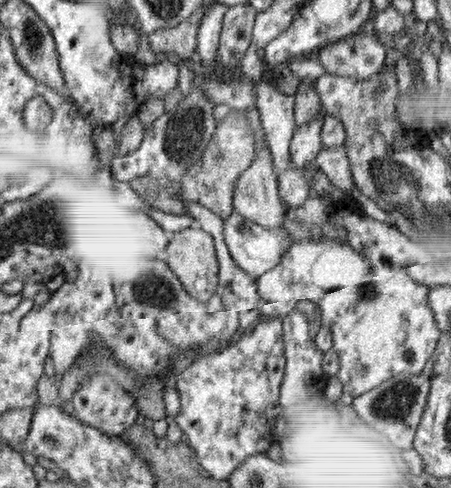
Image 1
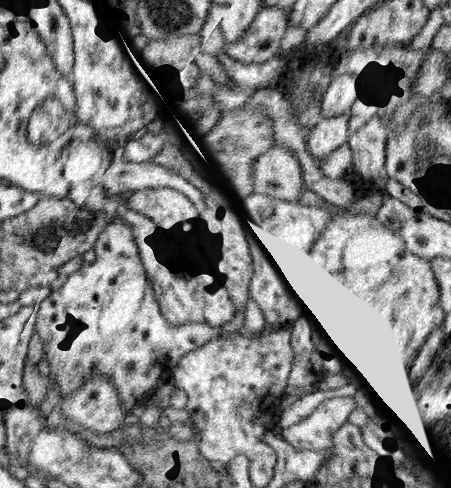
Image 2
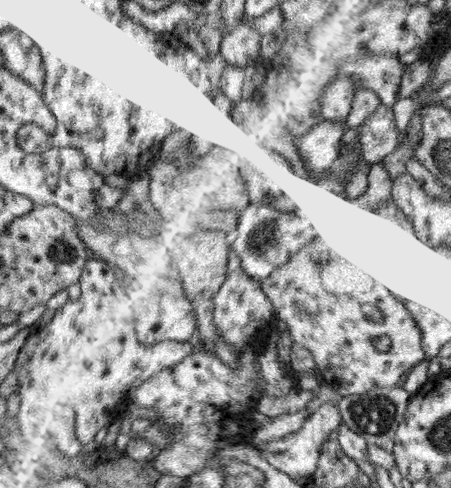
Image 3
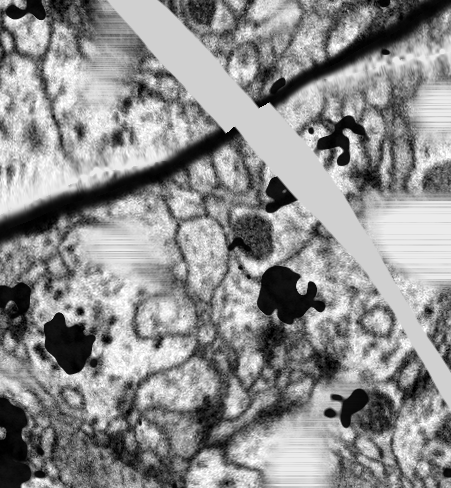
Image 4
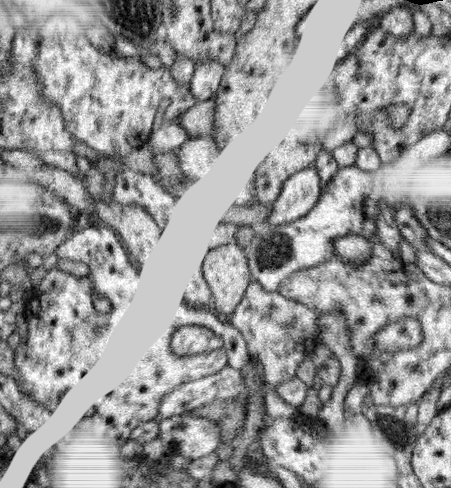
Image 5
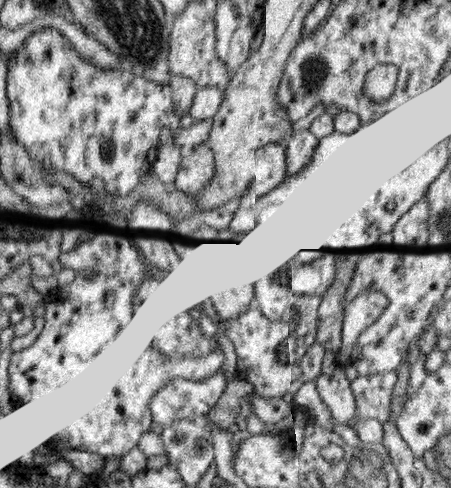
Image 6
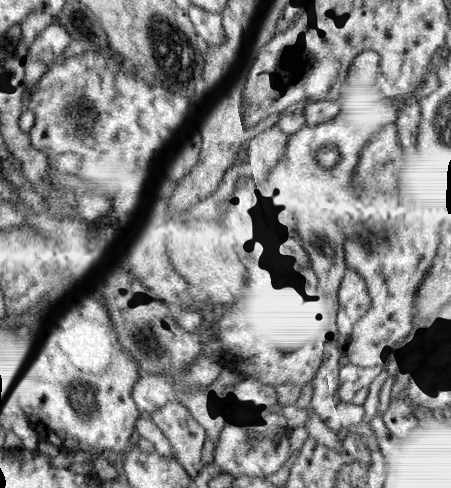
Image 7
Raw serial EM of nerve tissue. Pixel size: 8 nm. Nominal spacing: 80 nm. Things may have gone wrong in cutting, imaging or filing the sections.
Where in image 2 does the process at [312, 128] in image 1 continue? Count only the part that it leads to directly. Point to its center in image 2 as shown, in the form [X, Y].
[330, 134]

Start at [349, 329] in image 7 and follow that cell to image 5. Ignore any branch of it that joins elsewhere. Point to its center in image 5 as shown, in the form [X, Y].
[404, 335]

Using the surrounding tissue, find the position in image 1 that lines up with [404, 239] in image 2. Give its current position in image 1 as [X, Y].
[374, 264]

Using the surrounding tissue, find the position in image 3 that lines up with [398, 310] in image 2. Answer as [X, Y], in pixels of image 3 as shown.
[379, 347]

